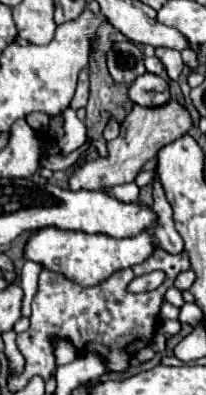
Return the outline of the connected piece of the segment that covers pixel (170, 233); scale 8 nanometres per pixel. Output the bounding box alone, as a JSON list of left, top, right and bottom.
[152,180,184,254]

